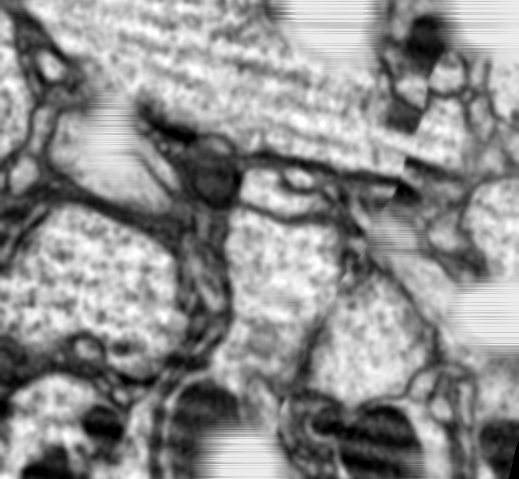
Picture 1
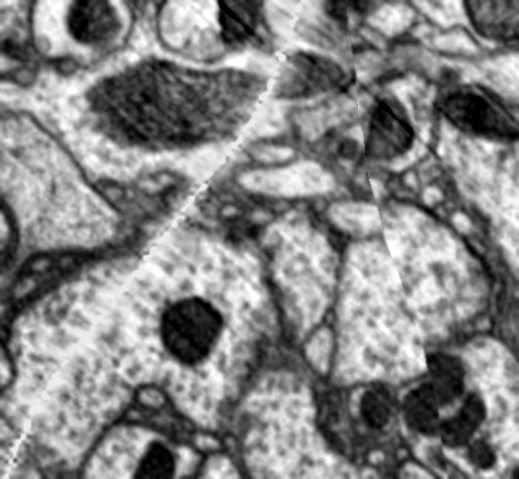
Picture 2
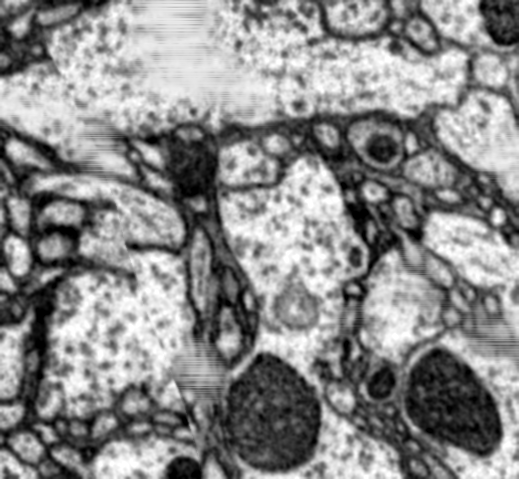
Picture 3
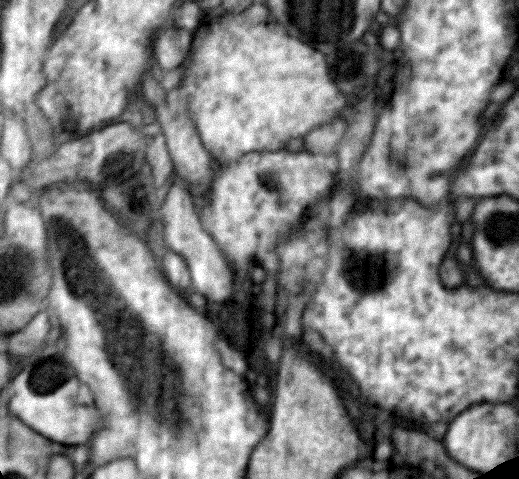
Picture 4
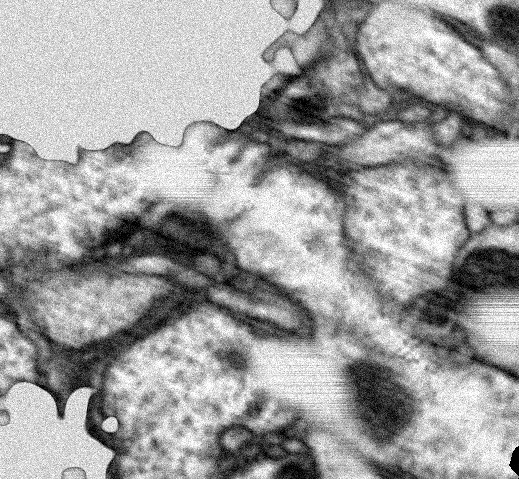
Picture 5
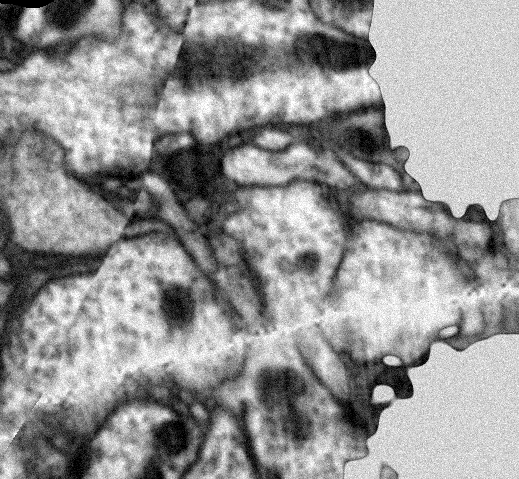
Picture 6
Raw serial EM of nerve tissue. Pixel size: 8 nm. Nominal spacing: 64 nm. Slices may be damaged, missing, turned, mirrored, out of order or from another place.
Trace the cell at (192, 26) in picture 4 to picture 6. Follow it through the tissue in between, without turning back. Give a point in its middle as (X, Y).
(494, 269)

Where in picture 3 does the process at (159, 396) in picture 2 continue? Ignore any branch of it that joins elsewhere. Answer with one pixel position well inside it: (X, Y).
(135, 404)

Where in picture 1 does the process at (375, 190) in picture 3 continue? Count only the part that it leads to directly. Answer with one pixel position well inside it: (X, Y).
(357, 244)

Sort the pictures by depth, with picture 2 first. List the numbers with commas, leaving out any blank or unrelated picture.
2, 4, 6, 5, 1, 3

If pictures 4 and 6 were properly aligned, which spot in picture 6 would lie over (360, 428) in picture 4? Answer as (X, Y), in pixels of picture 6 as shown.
(33, 256)

